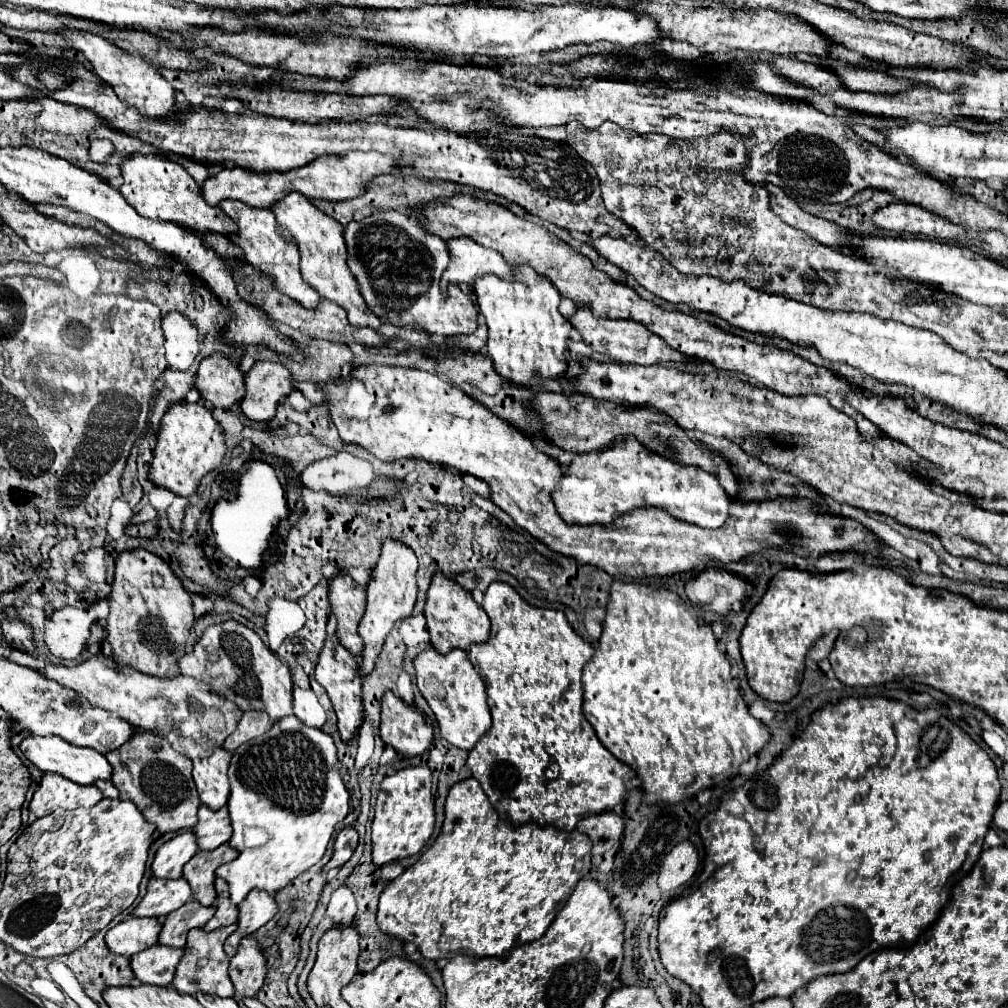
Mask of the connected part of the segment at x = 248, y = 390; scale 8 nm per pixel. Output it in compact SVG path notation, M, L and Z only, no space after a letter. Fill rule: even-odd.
M259 361L245 375L245 397L241 411L253 421L269 421L275 417L277 403L289 395L293 379L289 369L279 363Z

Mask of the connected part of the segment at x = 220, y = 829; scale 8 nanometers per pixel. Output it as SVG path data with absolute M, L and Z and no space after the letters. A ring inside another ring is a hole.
M205 805L199 807L199 821L193 827L197 835L199 849L213 849L221 843L227 843L231 839L231 819L227 813L227 807L221 807L219 811L213 811Z

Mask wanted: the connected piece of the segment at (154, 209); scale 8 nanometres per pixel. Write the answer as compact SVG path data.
M133 155L121 163L121 171L125 183L119 191L141 215L161 221L177 221L199 233L233 235L237 231L237 223L227 217L223 209L215 209L205 203L199 185L179 163L169 161L163 155Z

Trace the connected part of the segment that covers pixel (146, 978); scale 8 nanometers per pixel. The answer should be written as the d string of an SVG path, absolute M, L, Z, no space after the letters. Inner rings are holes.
M151 945L131 957L131 969L141 983L165 987L173 981L175 967L183 955L183 949L173 949L165 945Z

